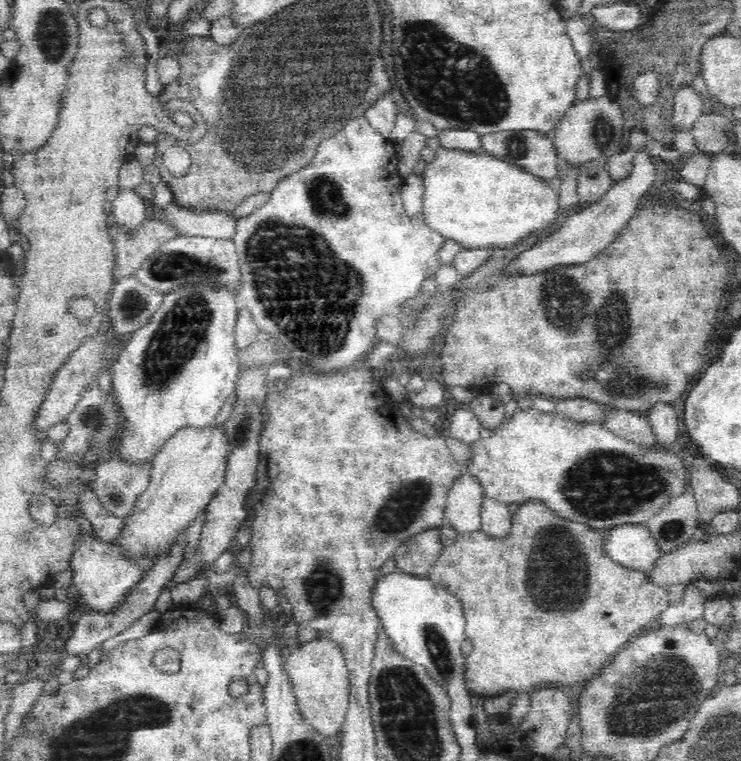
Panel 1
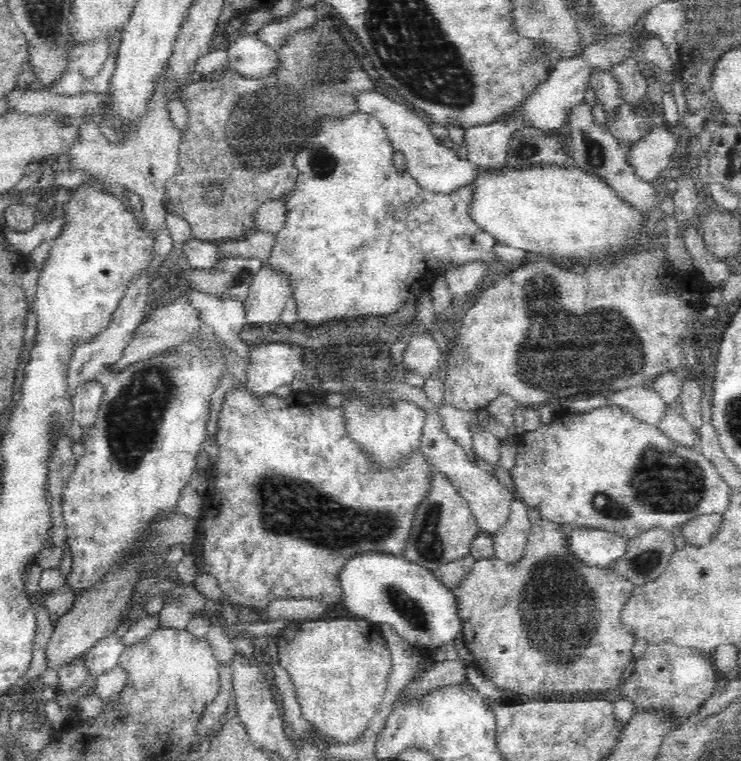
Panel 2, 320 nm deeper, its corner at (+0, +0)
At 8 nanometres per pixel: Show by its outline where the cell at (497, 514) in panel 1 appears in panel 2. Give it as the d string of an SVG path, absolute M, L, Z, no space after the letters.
M521 500L510 503L508 520L492 536L494 538L494 557L504 563L518 562L524 554L530 534L528 508Z

